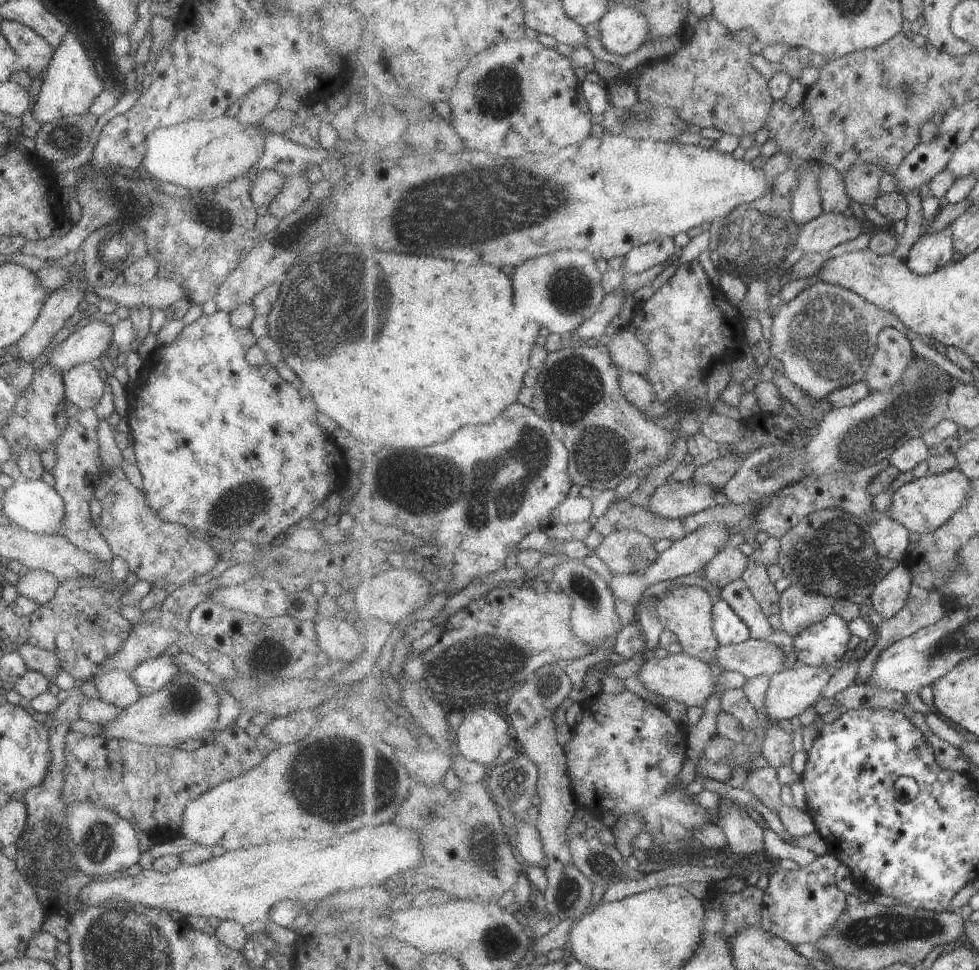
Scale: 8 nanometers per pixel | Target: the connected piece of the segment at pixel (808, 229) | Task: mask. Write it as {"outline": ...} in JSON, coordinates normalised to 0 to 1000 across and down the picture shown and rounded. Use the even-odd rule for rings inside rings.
{"outline":[[[841,219],[829,229],[819,233],[819,241],[814,243],[811,256],[820,262],[839,261],[885,240],[886,235],[872,223],[865,225],[861,220]]]}

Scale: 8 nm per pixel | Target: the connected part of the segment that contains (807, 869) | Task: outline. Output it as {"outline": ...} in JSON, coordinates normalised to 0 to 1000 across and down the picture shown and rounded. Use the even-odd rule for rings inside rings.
{"outline":[[[844,879],[836,882],[824,893],[816,894],[815,897],[802,897],[795,894],[785,904],[787,910],[780,919],[777,957],[788,961],[790,965],[800,967],[800,969],[810,975],[826,972],[831,974],[837,969],[841,969],[845,965],[845,961],[849,961],[849,957],[855,955],[861,940],[865,940],[868,924],[855,913],[855,905],[853,905],[853,899],[855,899],[855,893],[858,890],[851,879]]]}

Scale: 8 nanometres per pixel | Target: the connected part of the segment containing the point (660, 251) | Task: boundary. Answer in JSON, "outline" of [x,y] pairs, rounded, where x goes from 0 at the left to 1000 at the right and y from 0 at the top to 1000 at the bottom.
{"outline":[[[675,243],[664,252],[657,252],[649,256],[644,263],[638,264],[635,279],[637,282],[665,281],[665,276],[675,275],[681,271],[689,262],[692,254],[688,245]]]}

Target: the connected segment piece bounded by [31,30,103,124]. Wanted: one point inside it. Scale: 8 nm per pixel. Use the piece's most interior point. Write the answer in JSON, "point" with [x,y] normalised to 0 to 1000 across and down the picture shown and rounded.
{"point":[70,88]}

